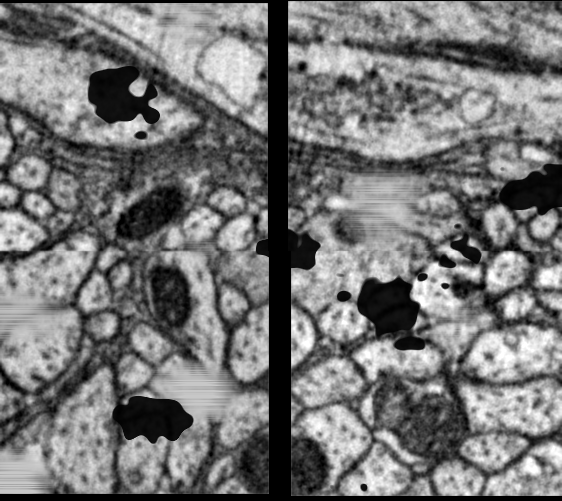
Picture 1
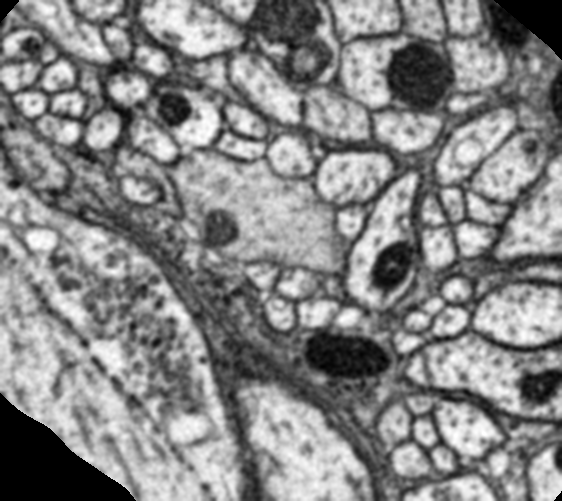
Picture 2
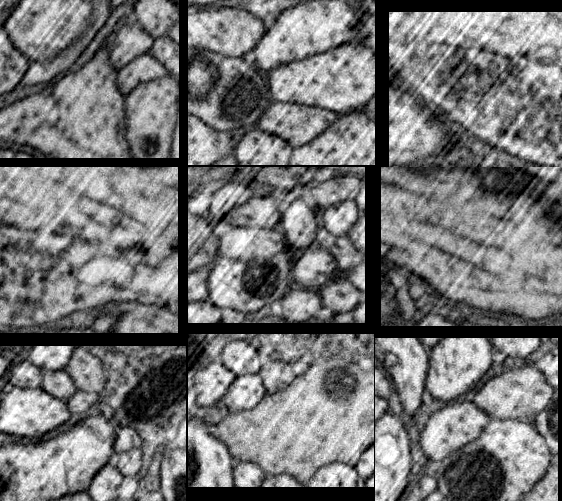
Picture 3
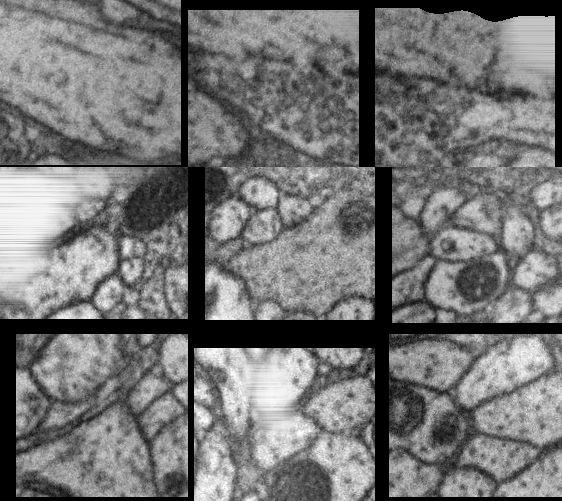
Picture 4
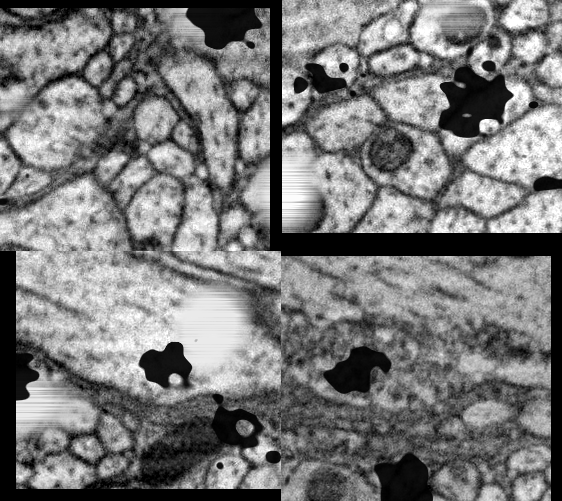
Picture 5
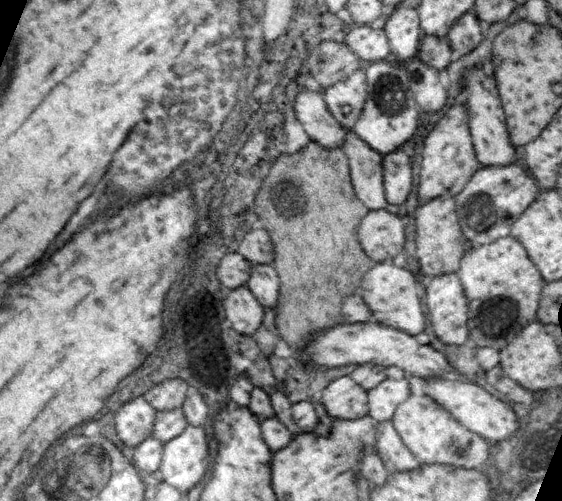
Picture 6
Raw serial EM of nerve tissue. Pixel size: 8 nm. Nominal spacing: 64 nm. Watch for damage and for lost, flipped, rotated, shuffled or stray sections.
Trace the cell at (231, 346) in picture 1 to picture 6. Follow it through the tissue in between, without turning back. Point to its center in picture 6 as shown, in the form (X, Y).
(389, 291)

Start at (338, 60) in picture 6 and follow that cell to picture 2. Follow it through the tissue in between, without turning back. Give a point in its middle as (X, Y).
(135, 162)

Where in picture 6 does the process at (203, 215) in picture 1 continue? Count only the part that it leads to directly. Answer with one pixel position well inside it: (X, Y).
(246, 315)

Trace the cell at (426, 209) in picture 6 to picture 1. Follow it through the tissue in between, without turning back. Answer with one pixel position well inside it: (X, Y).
(333, 380)

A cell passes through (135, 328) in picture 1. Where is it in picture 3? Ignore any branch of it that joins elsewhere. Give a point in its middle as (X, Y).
(154, 14)

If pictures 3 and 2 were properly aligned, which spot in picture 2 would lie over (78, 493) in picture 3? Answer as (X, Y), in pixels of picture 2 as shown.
(477, 330)

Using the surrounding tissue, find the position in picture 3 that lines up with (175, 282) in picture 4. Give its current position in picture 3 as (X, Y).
(173, 476)

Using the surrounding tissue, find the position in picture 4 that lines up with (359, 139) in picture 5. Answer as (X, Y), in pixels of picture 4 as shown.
(365, 420)

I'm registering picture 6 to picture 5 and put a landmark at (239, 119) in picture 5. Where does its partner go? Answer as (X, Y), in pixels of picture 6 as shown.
(373, 321)

